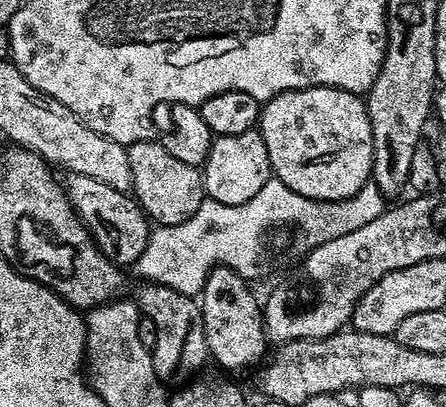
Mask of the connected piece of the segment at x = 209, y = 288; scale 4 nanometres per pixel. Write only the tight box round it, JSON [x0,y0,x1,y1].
[198,264,266,370]

